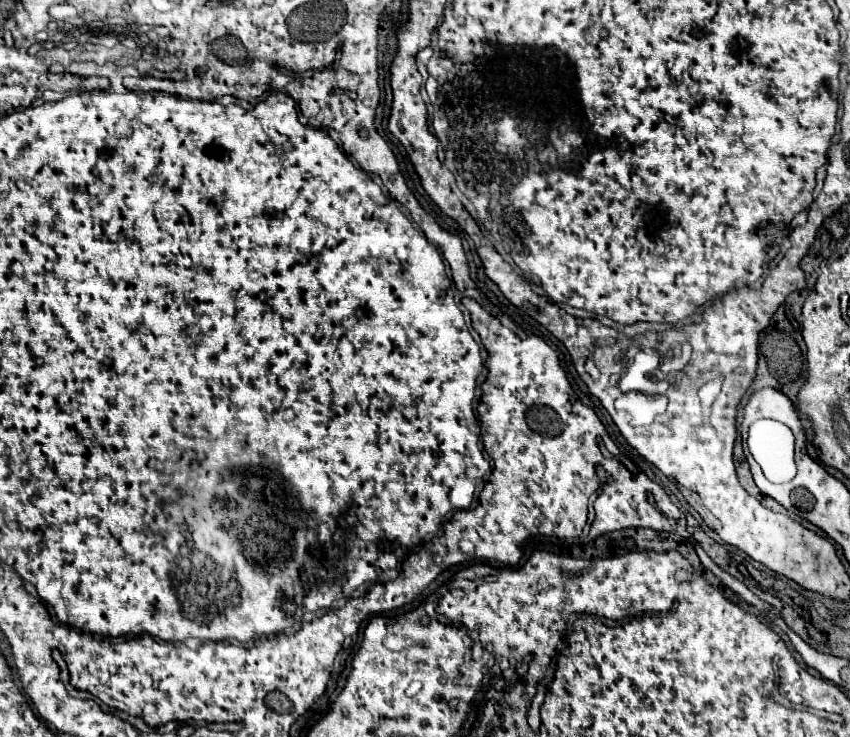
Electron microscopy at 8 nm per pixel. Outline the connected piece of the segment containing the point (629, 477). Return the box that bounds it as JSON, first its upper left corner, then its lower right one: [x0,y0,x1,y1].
[589,460,689,539]

